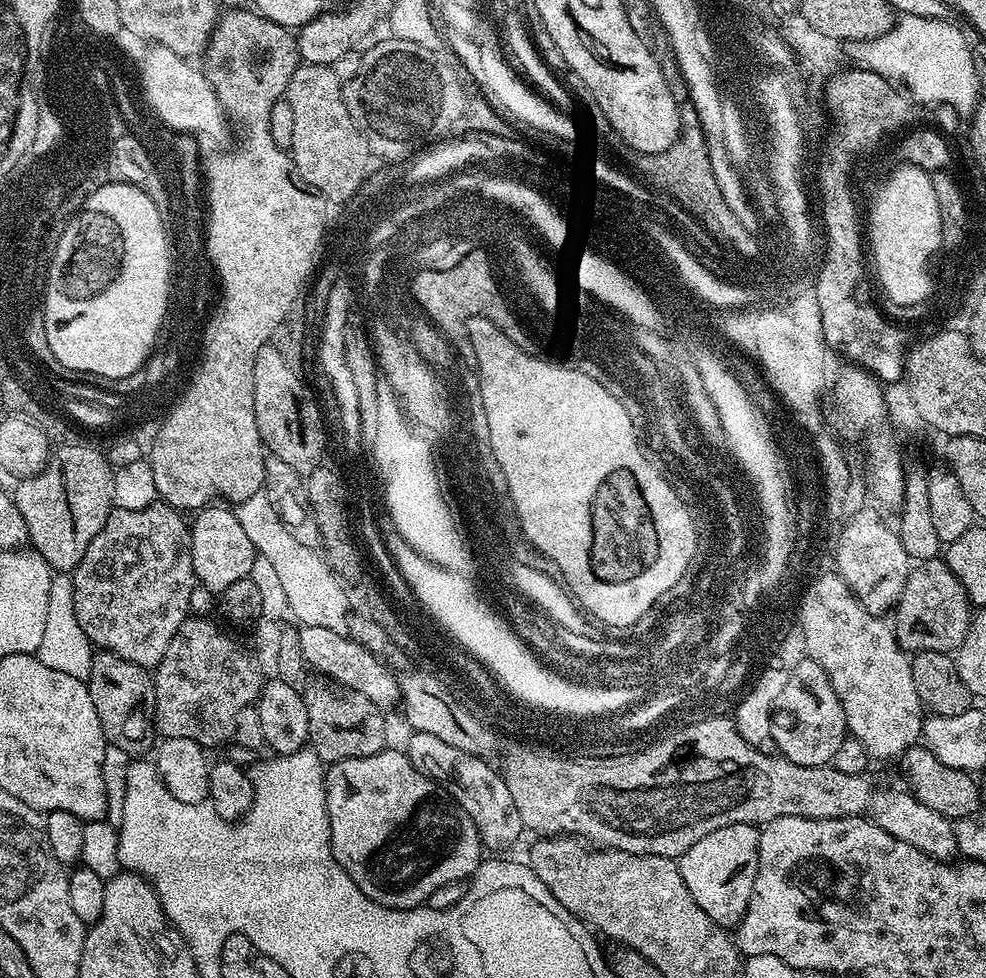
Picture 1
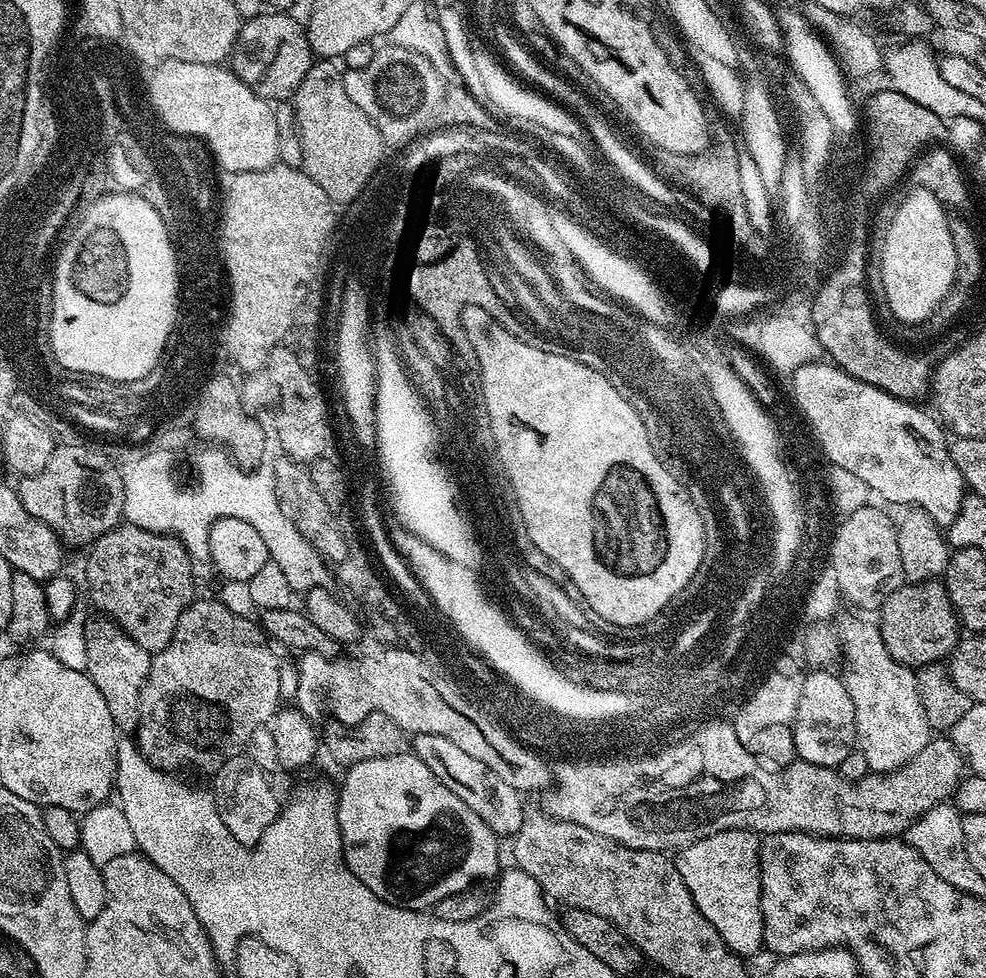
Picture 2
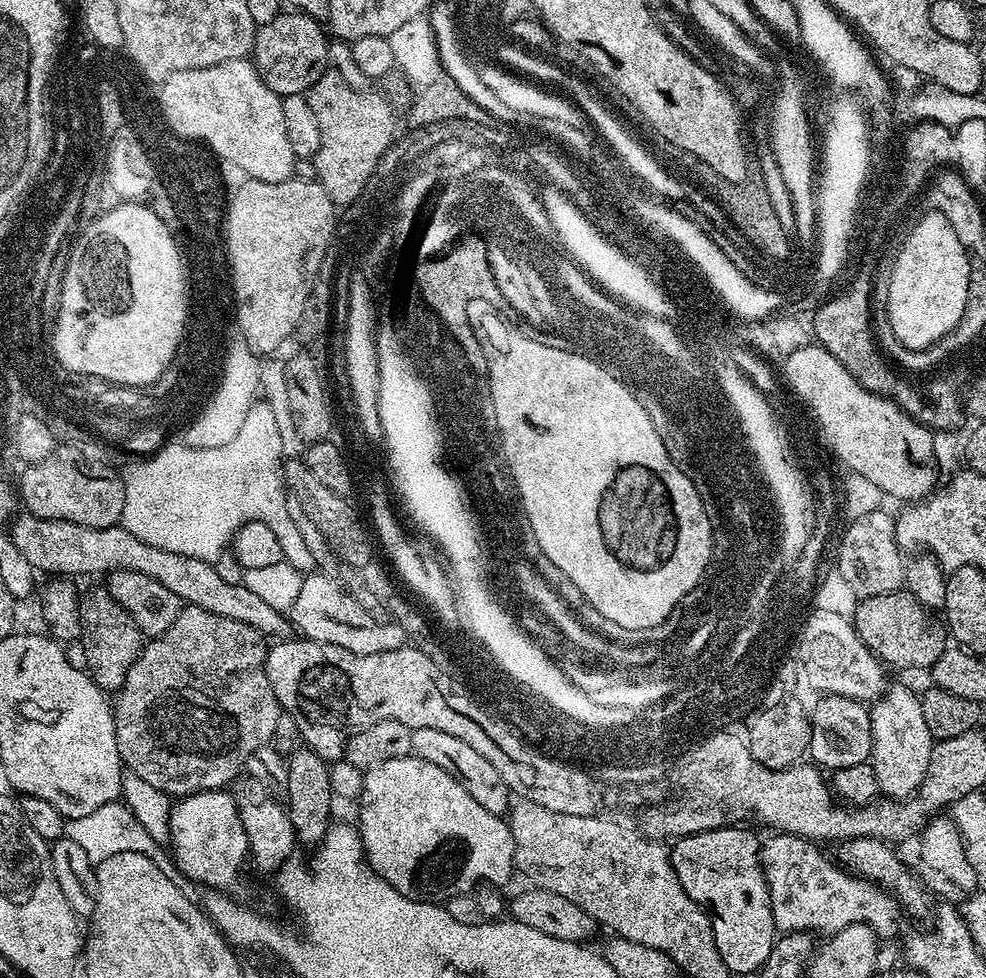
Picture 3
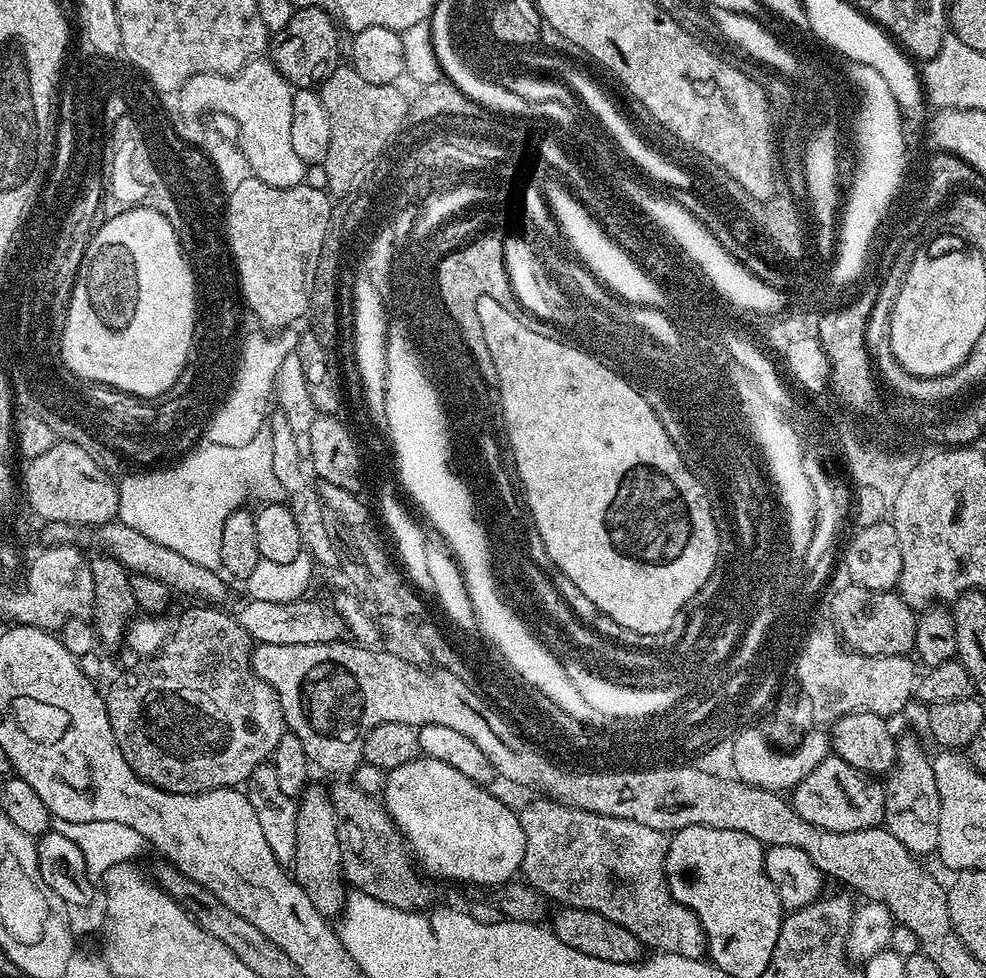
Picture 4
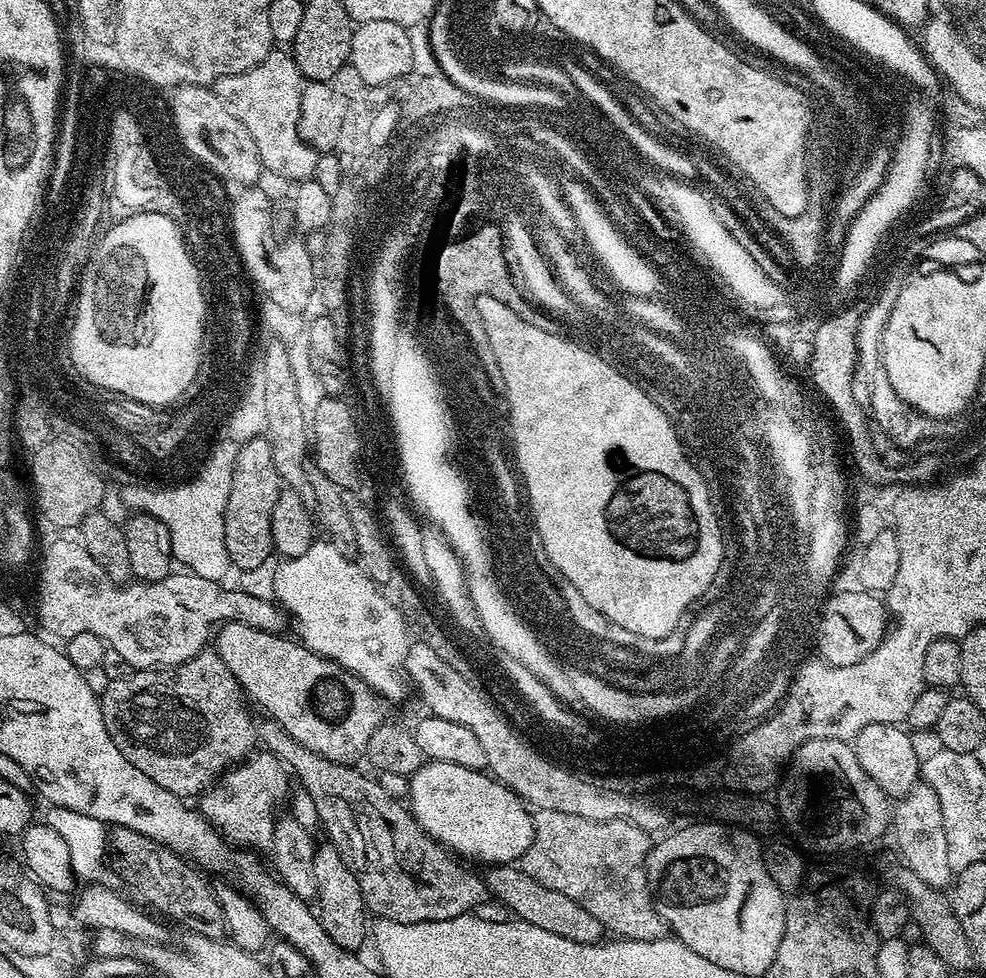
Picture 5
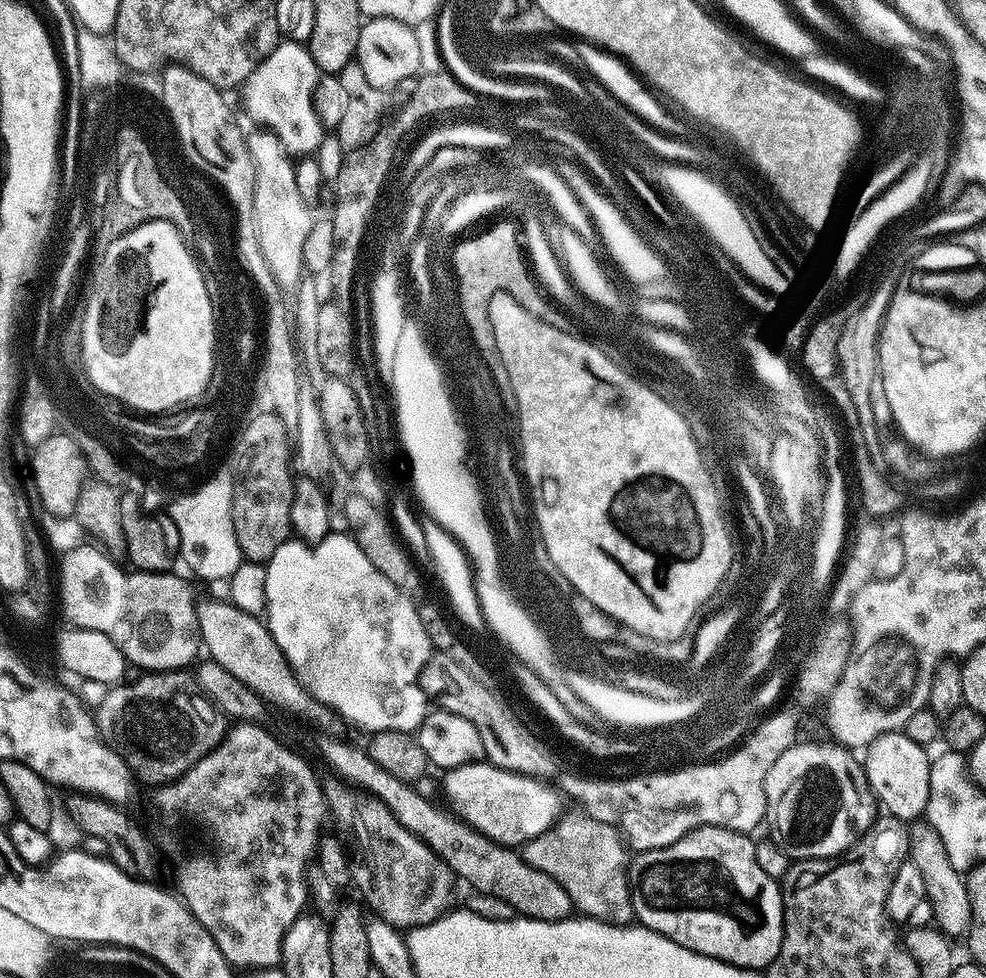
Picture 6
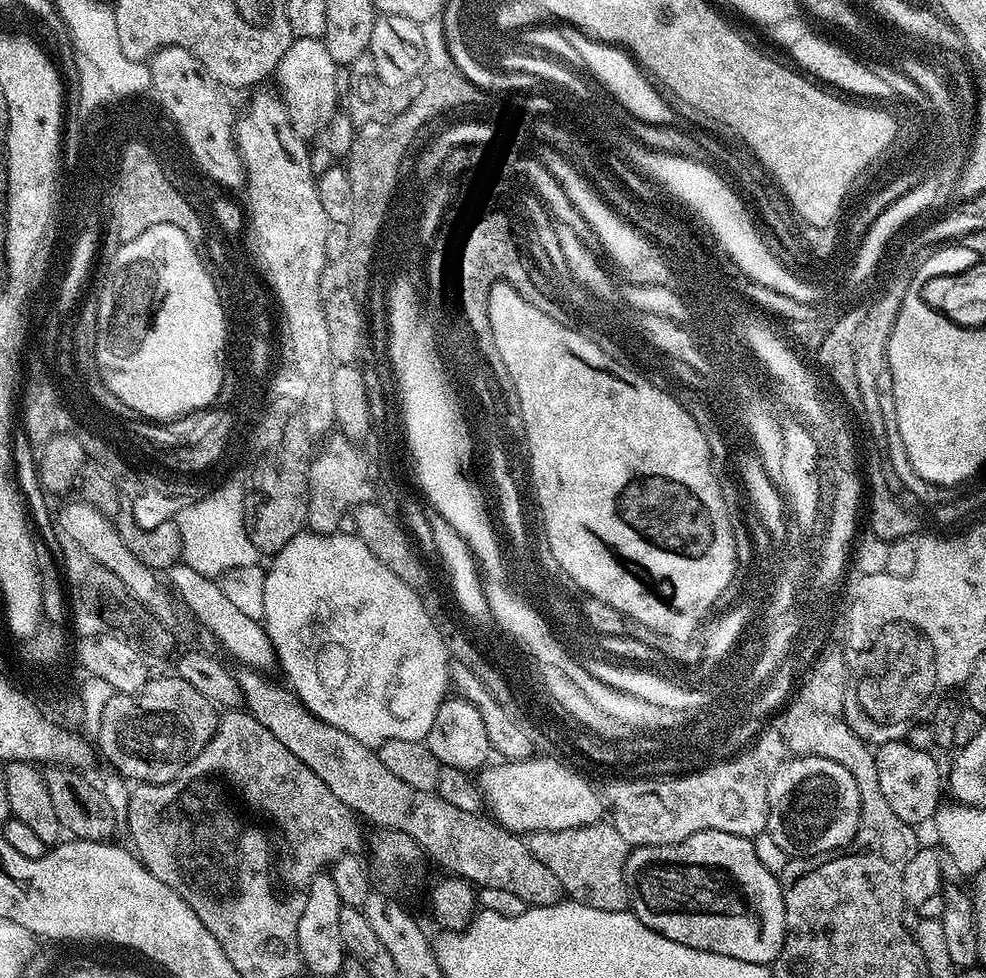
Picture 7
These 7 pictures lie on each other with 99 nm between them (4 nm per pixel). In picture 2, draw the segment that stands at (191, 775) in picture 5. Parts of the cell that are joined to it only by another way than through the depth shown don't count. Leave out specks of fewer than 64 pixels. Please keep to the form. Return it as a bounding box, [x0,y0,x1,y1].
[134,599,282,774]

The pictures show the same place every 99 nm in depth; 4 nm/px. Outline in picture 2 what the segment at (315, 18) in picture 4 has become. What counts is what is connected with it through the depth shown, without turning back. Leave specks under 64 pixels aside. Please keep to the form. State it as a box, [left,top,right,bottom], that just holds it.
[232,10,314,98]

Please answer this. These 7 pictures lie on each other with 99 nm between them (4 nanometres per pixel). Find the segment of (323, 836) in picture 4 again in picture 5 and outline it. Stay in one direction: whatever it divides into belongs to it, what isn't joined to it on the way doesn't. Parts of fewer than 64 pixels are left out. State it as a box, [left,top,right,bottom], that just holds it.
[313,842,370,952]

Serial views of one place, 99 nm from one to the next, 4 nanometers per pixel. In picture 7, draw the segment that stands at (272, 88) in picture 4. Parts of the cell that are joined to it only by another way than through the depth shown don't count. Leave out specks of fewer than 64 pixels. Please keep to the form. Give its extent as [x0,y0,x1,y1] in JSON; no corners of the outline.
[274,39,338,134]

